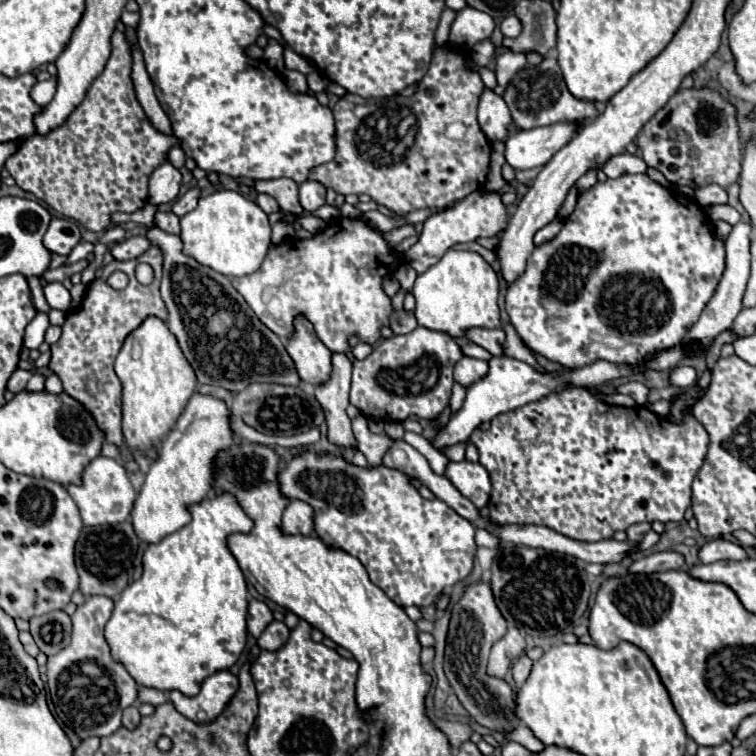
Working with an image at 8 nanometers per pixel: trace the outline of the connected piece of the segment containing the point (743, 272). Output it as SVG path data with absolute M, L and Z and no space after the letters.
M739 222L737 226L733 226L731 234L727 236L725 240L725 272L723 272L723 278L719 280L719 286L713 294L713 298L707 302L699 322L689 330L689 334L685 336L685 340L697 340L701 342L701 352L699 354L705 354L707 346L711 344L711 340L723 332L725 328L729 328L733 324L733 320L737 318L737 314L741 312L741 298L743 298L743 292L745 292L745 286L747 286L747 280L749 280L749 260L751 260L751 254L749 254L749 242L751 242L751 222Z

